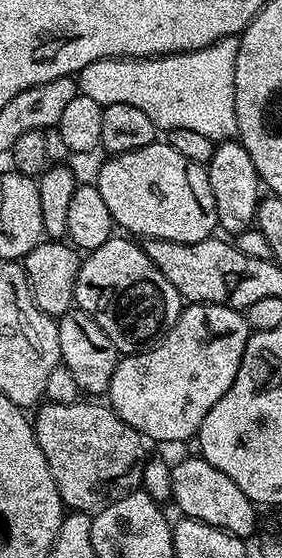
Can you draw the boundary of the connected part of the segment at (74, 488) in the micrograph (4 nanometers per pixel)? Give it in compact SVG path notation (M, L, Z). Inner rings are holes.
M43 401L33 415L35 440L41 445L41 453L45 453L61 501L64 508L75 513L94 512L104 503L138 488L149 455L144 436L121 421L110 406L103 404L102 407L99 403L102 402L57 404Z

